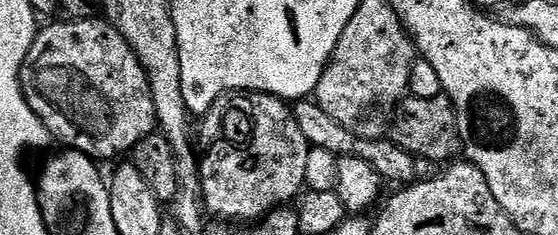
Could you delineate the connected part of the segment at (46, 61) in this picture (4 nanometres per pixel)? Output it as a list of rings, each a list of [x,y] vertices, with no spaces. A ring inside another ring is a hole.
[[[107,19],[64,20],[59,23],[37,31],[36,41],[24,59],[20,89],[30,110],[38,114],[53,141],[61,140],[65,149],[91,156],[97,162],[112,160],[123,152],[124,155],[131,153],[135,144],[153,135],[158,128],[148,75],[126,38],[122,38],[120,31]]]

